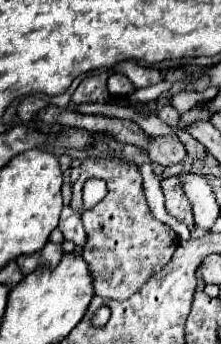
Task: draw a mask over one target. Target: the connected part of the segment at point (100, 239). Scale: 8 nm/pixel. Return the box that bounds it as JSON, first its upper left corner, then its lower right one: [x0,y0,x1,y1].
[70,158,178,300]

